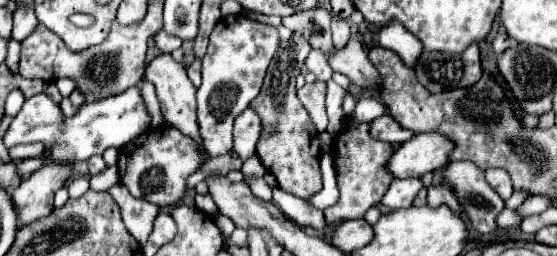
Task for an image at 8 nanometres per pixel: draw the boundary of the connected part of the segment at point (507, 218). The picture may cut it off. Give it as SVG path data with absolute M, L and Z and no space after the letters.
M503 209L503 213L497 217L497 227L501 231L513 229L513 227L519 227L519 225L521 225L521 217L515 215L515 211L511 211L511 209Z

